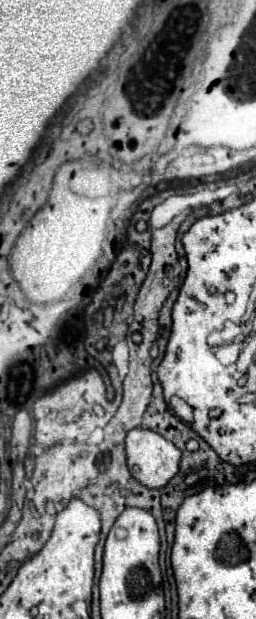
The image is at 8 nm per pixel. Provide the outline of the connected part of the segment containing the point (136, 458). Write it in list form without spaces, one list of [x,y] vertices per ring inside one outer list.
[[[131,429],[125,451],[131,475],[147,489],[165,487],[179,471],[181,451],[151,429]]]

